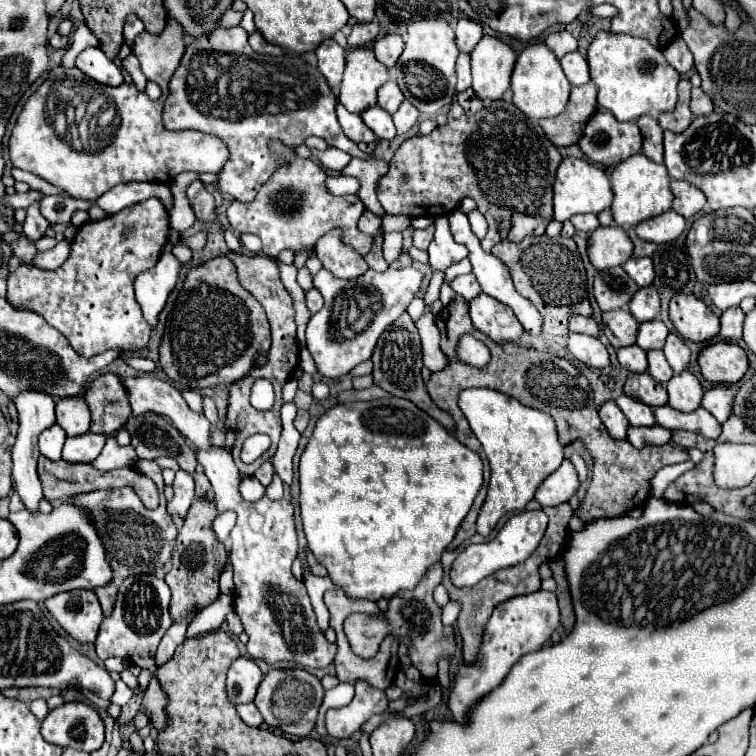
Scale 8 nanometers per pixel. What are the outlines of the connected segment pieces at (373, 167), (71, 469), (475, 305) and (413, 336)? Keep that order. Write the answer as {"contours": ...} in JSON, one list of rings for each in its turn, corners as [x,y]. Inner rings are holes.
{"contours":[[[[369,156],[369,158],[351,158],[351,162],[341,170],[343,176],[353,176],[359,180],[361,188],[359,188],[357,196],[365,204],[365,210],[373,212],[379,218],[383,218],[385,212],[377,200],[375,182],[379,180],[379,176],[387,174],[387,168],[389,168],[389,164],[383,158]]],[[[41,456],[37,472],[39,472],[39,480],[43,484],[43,496],[49,502],[67,500],[67,498],[73,498],[73,496],[79,496],[79,494],[85,494],[85,492],[93,492],[93,490],[111,490],[111,488],[131,486],[147,508],[153,510],[153,508],[159,506],[157,486],[147,476],[137,474],[133,468],[117,468],[117,470],[111,470],[111,472],[99,472],[91,464],[71,464],[71,462],[65,462],[65,460],[51,462],[45,456]]],[[[483,292],[469,302],[469,316],[473,320],[473,326],[495,342],[517,340],[523,334],[523,328],[511,308],[497,302],[495,298],[489,298]]],[[[407,312],[401,314],[383,332],[383,336],[379,338],[379,342],[377,342],[375,350],[373,350],[371,360],[373,360],[373,378],[375,378],[377,386],[381,386],[383,390],[387,390],[389,394],[393,394],[397,398],[411,400],[421,410],[425,410],[431,418],[435,418],[439,424],[447,426],[449,432],[455,432],[455,422],[451,420],[451,414],[443,412],[441,408],[435,408],[435,402],[431,400],[431,396],[427,396],[427,390],[425,390],[425,384],[423,384],[423,378],[421,378],[421,368],[423,368],[421,340],[419,340],[419,332],[417,332],[411,316],[407,316]]]]}

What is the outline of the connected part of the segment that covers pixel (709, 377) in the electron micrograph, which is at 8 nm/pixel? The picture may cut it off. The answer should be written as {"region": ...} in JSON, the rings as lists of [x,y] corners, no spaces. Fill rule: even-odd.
{"region":[[[715,342],[699,352],[699,368],[703,378],[711,384],[735,384],[745,376],[749,362],[741,346]]]}

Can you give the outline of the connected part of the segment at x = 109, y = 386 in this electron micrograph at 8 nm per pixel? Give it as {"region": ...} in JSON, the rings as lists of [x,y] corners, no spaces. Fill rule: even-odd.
{"region":[[[101,374],[85,390],[83,400],[91,412],[93,434],[113,434],[123,428],[125,420],[131,416],[131,406],[127,402],[127,392],[121,386],[117,374]]]}

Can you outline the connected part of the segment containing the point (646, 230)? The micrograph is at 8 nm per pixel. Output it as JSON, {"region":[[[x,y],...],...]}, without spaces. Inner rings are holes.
{"region":[[[669,210],[651,220],[643,220],[643,224],[635,226],[635,232],[637,232],[637,236],[641,236],[647,242],[661,244],[661,242],[677,240],[681,236],[681,232],[685,230],[685,226],[687,226],[685,218],[681,214],[677,214],[675,210]]]}

